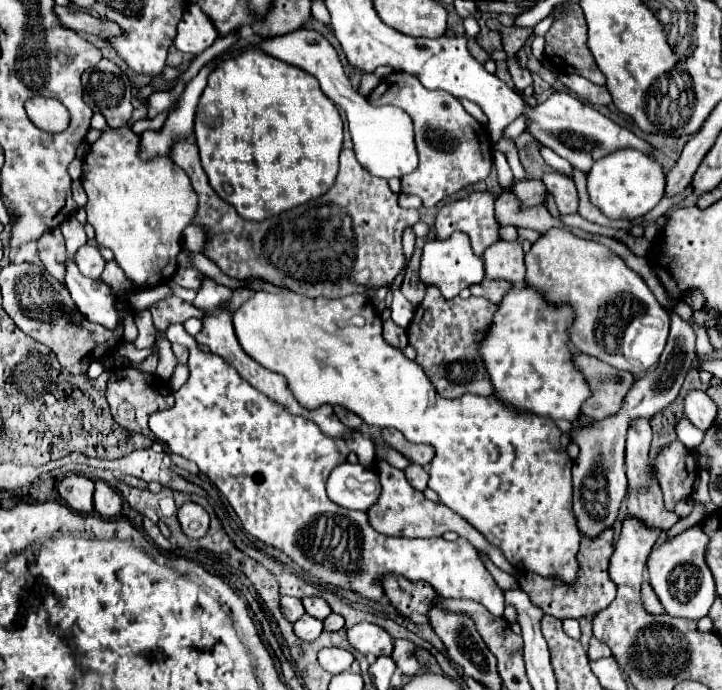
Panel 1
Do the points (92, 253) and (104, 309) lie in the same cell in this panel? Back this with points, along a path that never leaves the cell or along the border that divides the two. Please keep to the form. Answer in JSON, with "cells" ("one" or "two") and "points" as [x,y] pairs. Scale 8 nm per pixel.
{"cells":"two","points":[[73,257],[82,275],[85,275],[90,279],[101,280]]}

